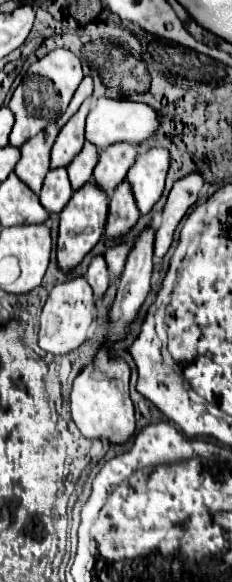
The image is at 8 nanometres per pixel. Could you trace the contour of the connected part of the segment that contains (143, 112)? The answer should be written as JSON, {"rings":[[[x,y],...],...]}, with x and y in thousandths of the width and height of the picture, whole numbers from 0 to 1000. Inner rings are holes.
{"rings":[[[431,168],[379,196],[371,241],[414,247],[422,258],[440,258],[474,247],[526,244],[526,241],[595,247],[595,244],[621,244],[621,241],[672,234],[690,216],[698,216],[698,199],[647,179],[569,175],[569,172],[534,172],[534,168]]]}

